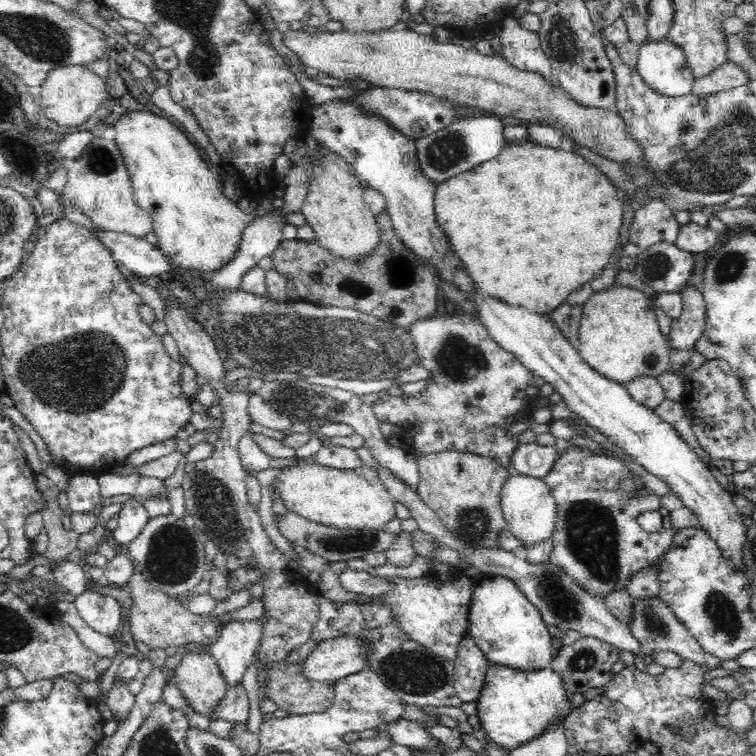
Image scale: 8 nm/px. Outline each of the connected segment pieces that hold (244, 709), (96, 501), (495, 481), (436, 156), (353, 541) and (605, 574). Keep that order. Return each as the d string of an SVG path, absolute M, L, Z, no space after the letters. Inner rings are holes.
M240 682L236 686L227 687L225 697L213 710L213 718L246 725L248 709L248 694Z
M92 475L70 476L65 490L69 496L69 510L73 513L94 513L104 501L100 494L98 479Z
M458 451L414 454L414 458L420 475L417 492L449 532L468 546L499 548L498 536L507 527L501 509L501 488L509 478L509 469L490 457Z
M482 114L480 116L462 117L454 120L450 126L416 139L417 156L424 176L436 184L460 172L466 172L478 164L488 162L504 148L506 141L502 135L504 127L496 115Z
M288 510L278 516L274 514L274 519L280 533L287 538L288 542L296 543L308 549L310 553L322 556L330 562L348 561L351 558L364 559L364 554L368 551L384 552L399 536L399 534L382 531L382 529L342 529L326 526Z
M570 447L556 458L543 479L558 509L549 560L590 595L603 598L610 591L624 589L632 574L656 564L671 547L675 534L671 512L662 505L661 497L646 487L640 476L634 475L620 459L586 448ZM624 476L637 478L641 489L635 497L624 495ZM646 510L660 512L663 516L660 530L646 532L640 527L636 518Z

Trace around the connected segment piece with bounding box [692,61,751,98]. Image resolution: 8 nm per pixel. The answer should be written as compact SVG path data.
M726 61L710 72L709 75L702 76L701 79L695 79L692 94L701 98L708 98L716 92L746 85L750 81L742 67L732 63L732 61Z

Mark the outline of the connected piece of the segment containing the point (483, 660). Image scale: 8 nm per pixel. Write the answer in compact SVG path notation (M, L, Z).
M467 635L458 644L458 654L454 664L454 688L463 702L478 700L482 692L486 668L489 660L478 645Z

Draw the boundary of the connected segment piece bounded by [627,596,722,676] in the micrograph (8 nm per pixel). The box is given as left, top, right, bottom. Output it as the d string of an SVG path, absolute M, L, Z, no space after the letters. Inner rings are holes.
M660 596L645 599L632 599L632 618L627 624L632 636L640 643L641 653L646 657L650 652L673 652L682 658L694 661L700 665L700 669L710 676L710 672L721 672L721 662L718 657L708 655L699 646L698 641L686 630L684 623L676 617L674 611L670 610L668 603Z

